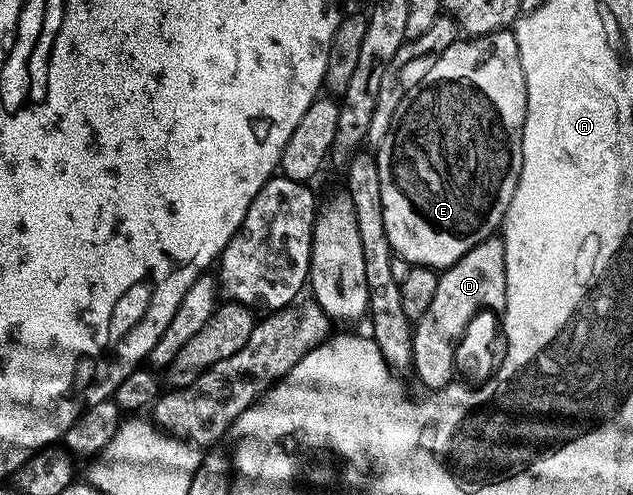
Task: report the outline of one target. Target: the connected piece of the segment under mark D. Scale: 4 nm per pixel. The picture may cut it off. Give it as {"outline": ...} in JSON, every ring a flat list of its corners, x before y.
{"outline":[[499,237,486,239,477,244,465,257,446,268,437,281,437,294,429,309,413,327,413,372,431,391,448,387,456,378,455,354,458,343,479,311,502,313,507,310,507,265,503,240]]}

